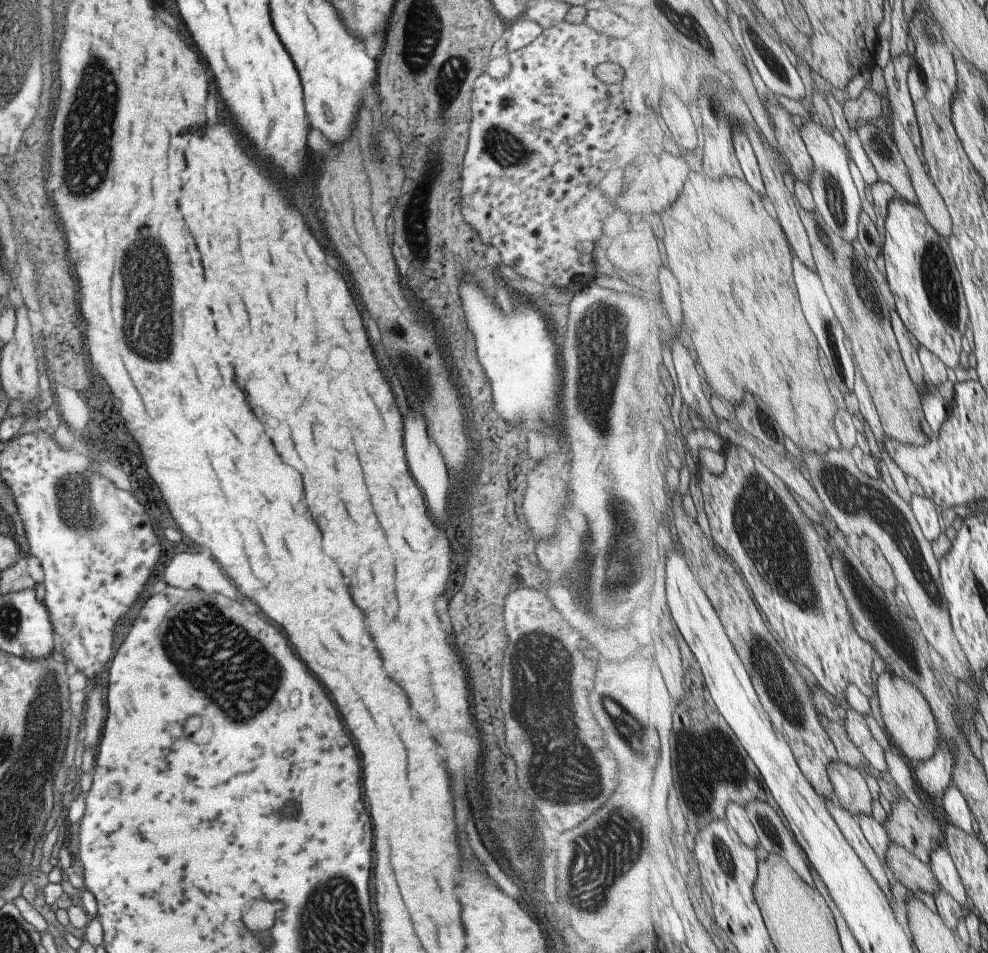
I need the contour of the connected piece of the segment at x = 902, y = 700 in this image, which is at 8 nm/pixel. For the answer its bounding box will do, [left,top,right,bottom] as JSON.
[876,670,940,765]

